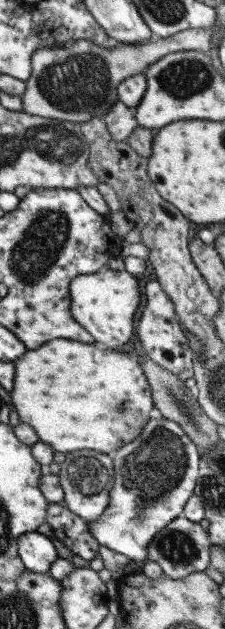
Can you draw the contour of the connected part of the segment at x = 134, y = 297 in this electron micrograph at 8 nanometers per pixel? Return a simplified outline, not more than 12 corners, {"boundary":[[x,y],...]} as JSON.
{"boundary":[[103,268],[68,286],[75,322],[125,346],[139,304],[134,275]]}

